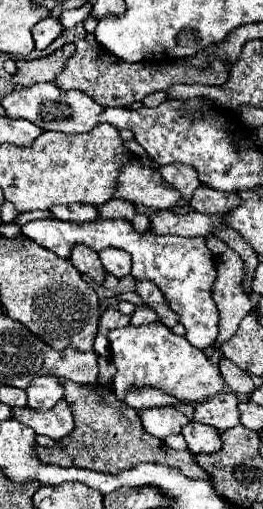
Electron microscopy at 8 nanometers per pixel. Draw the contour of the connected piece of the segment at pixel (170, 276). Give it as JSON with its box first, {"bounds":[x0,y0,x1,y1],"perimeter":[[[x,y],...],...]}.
{"bounds":[21,219,217,347],"perimeter":[[[35,219],[21,225],[21,233],[33,239],[37,245],[53,251],[59,259],[69,259],[73,245],[83,245],[101,251],[107,247],[117,247],[129,251],[133,257],[133,277],[137,281],[149,279],[167,297],[169,307],[179,315],[183,327],[187,329],[187,341],[193,347],[211,347],[217,339],[217,307],[211,299],[211,285],[215,279],[213,255],[205,249],[203,237],[173,237],[173,235],[139,235],[129,221],[119,219],[97,219],[97,223],[85,223],[85,227],[75,227],[75,223],[65,223],[57,219]]]}

